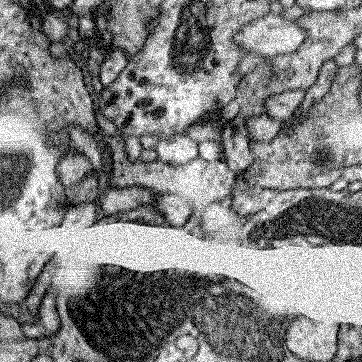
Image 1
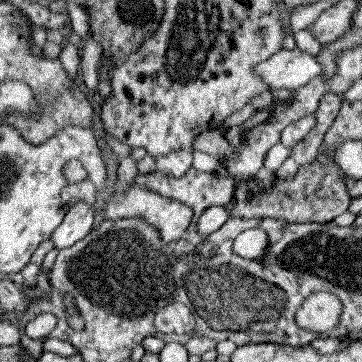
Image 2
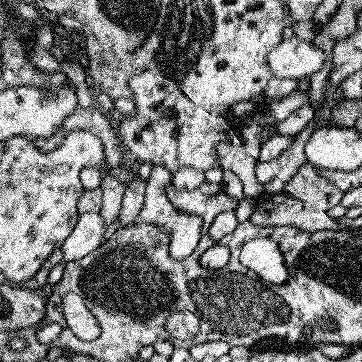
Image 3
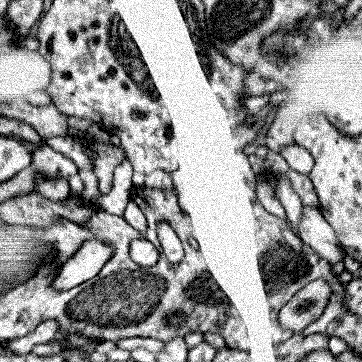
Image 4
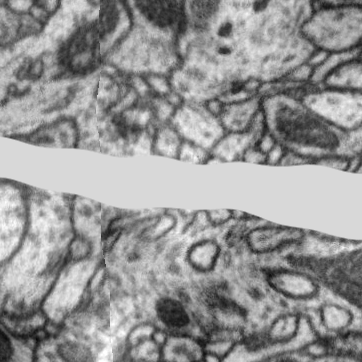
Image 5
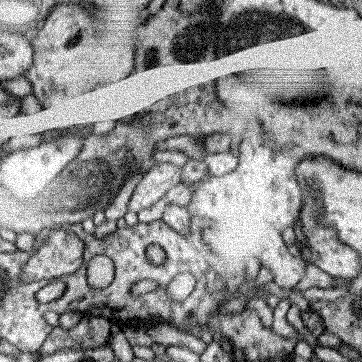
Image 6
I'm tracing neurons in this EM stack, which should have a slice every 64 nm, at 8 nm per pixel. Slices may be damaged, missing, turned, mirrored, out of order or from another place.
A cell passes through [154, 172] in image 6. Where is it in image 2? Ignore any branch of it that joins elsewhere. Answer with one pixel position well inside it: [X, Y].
[198, 69]

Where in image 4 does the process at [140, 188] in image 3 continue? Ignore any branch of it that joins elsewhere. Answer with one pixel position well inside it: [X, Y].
[267, 198]

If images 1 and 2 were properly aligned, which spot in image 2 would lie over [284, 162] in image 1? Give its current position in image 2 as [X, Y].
[287, 192]

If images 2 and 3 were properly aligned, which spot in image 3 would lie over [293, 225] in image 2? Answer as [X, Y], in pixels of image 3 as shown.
[302, 233]

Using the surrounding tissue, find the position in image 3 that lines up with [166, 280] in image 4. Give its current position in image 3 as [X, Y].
[189, 285]

